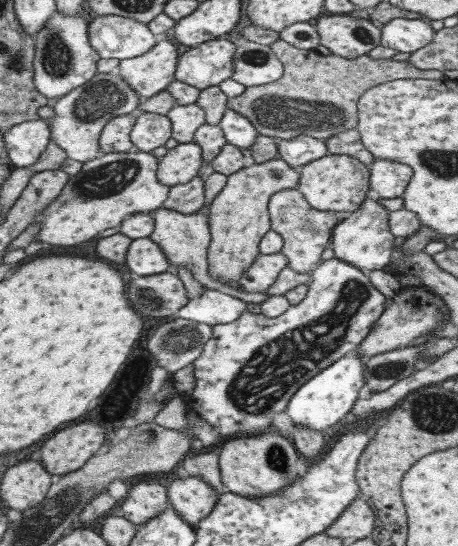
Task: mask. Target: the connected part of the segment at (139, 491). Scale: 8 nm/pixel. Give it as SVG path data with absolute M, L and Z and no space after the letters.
M141 480L127 490L127 496L120 501L119 510L125 520L137 526L155 518L167 504L165 487L158 482Z

